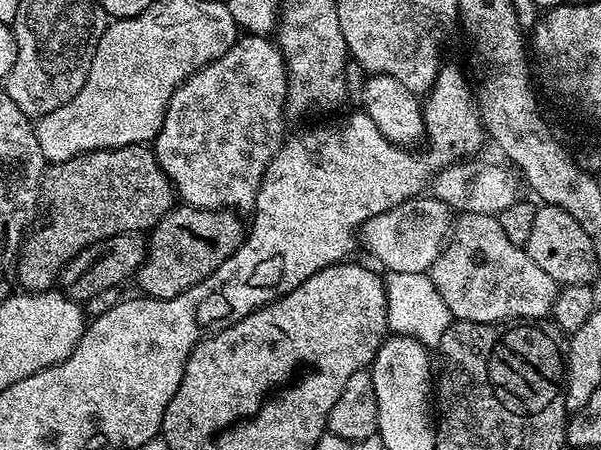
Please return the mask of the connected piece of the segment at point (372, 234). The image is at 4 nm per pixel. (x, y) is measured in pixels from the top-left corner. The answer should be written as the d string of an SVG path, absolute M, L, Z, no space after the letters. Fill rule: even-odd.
M418 196L363 223L359 242L375 261L386 266L386 271L424 274L436 264L450 241L449 216L451 209L446 203L432 196Z

